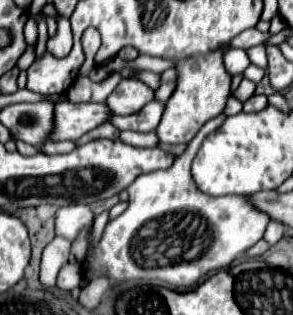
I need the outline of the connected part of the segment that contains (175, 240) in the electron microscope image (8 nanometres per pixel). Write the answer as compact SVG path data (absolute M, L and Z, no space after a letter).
M219 114L205 122L205 126L197 132L197 136L187 144L185 152L175 156L173 164L165 170L155 170L149 174L141 174L133 180L129 186L129 208L107 222L103 236L99 242L93 240L93 212L89 206L65 206L57 210L57 220L55 220L55 230L57 236L67 238L69 242L75 242L79 238L79 230L89 228L89 252L85 256L83 272L89 282L93 282L97 276L107 276L113 282L127 282L127 280L145 280L145 282L155 282L161 280L165 288L169 290L183 290L183 288L193 288L197 286L209 272L219 270L229 266L239 254L243 254L249 246L253 246L257 240L263 238L263 232L269 224L267 214L257 214L257 208L247 200L247 196L221 196L213 198L197 190L197 184L193 182L191 176L191 160L197 154L197 148L201 146L203 138L211 132L215 132L227 116Z

